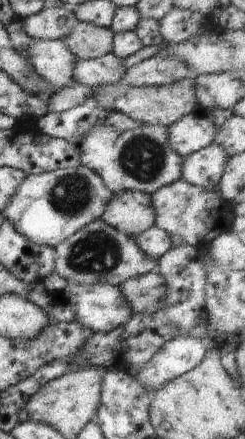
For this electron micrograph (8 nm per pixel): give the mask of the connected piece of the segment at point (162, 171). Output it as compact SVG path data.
M142 124L128 132L118 132L107 126L94 126L88 134L80 137L80 163L94 171L104 184L111 190L111 193L134 191L153 195L160 187L169 185L181 178L181 166L183 158L173 151L168 138L167 126L150 126Z

